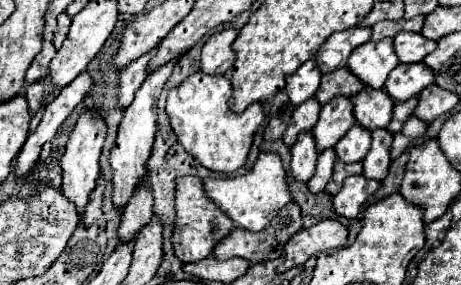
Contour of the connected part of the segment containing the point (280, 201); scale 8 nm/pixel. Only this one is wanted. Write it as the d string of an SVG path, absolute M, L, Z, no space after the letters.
M260 153L254 161L252 169L244 175L226 177L226 179L202 179L206 195L212 203L216 203L230 219L234 219L236 227L244 227L248 231L262 231L270 219L288 203L292 195L286 183L286 171L276 153Z

